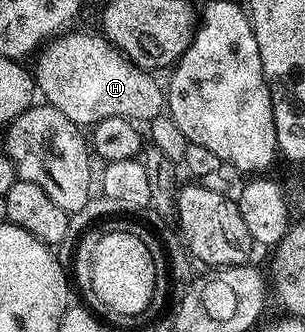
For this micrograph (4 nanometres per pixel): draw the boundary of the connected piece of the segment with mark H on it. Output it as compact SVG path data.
M63 32L37 54L36 89L45 104L64 111L79 127L92 127L104 119L126 117L148 123L167 110L165 88L147 70L129 63L105 36Z

